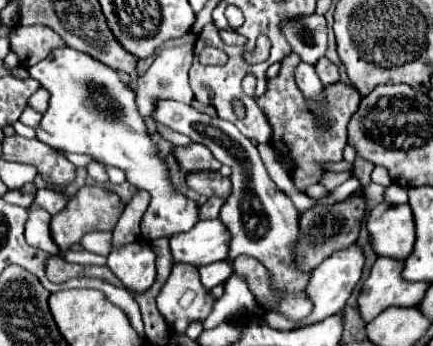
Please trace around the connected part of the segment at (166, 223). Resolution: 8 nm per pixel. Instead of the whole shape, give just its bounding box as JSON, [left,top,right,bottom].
[29,46,199,240]

